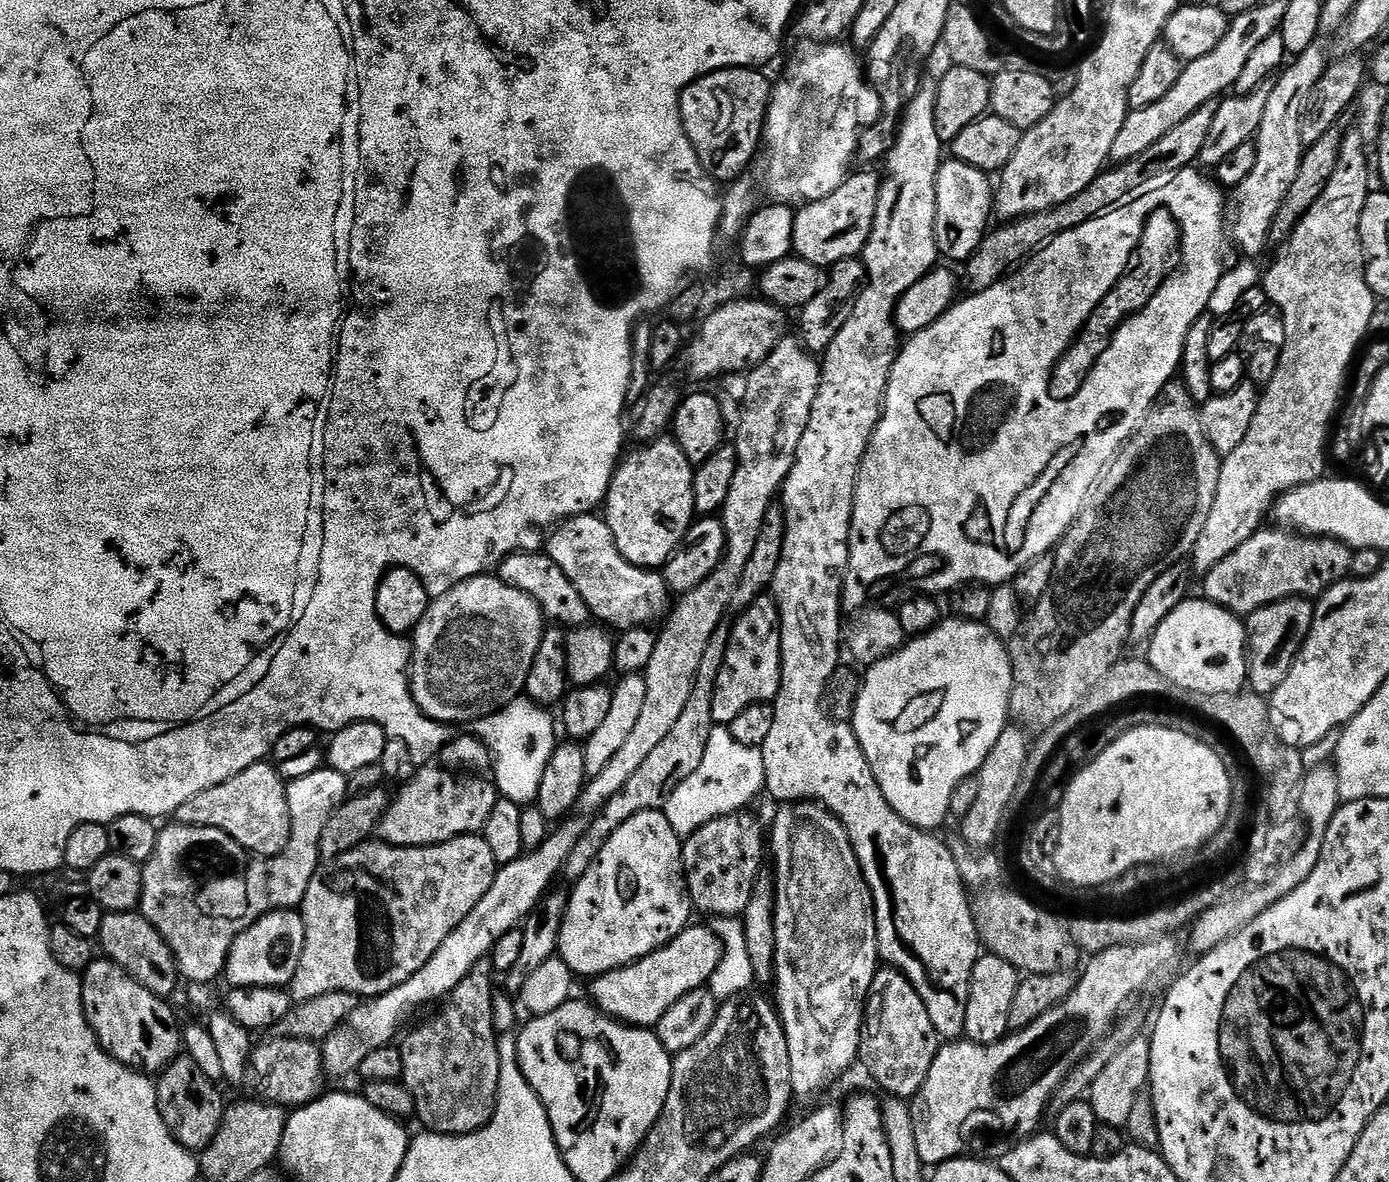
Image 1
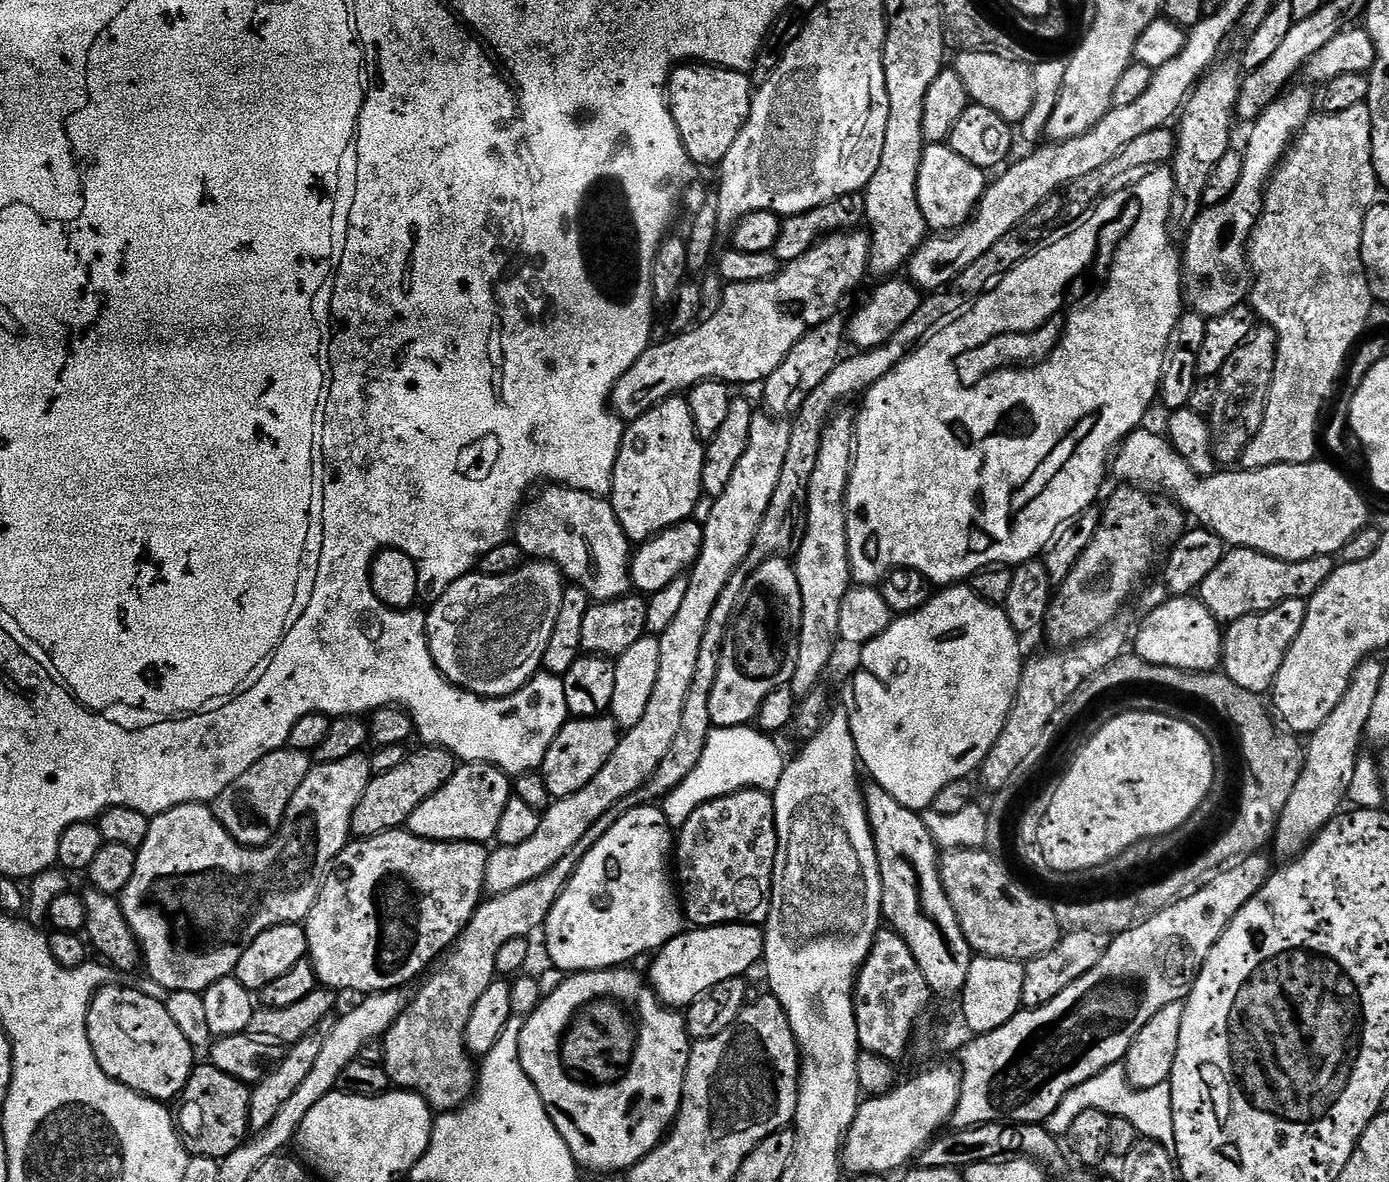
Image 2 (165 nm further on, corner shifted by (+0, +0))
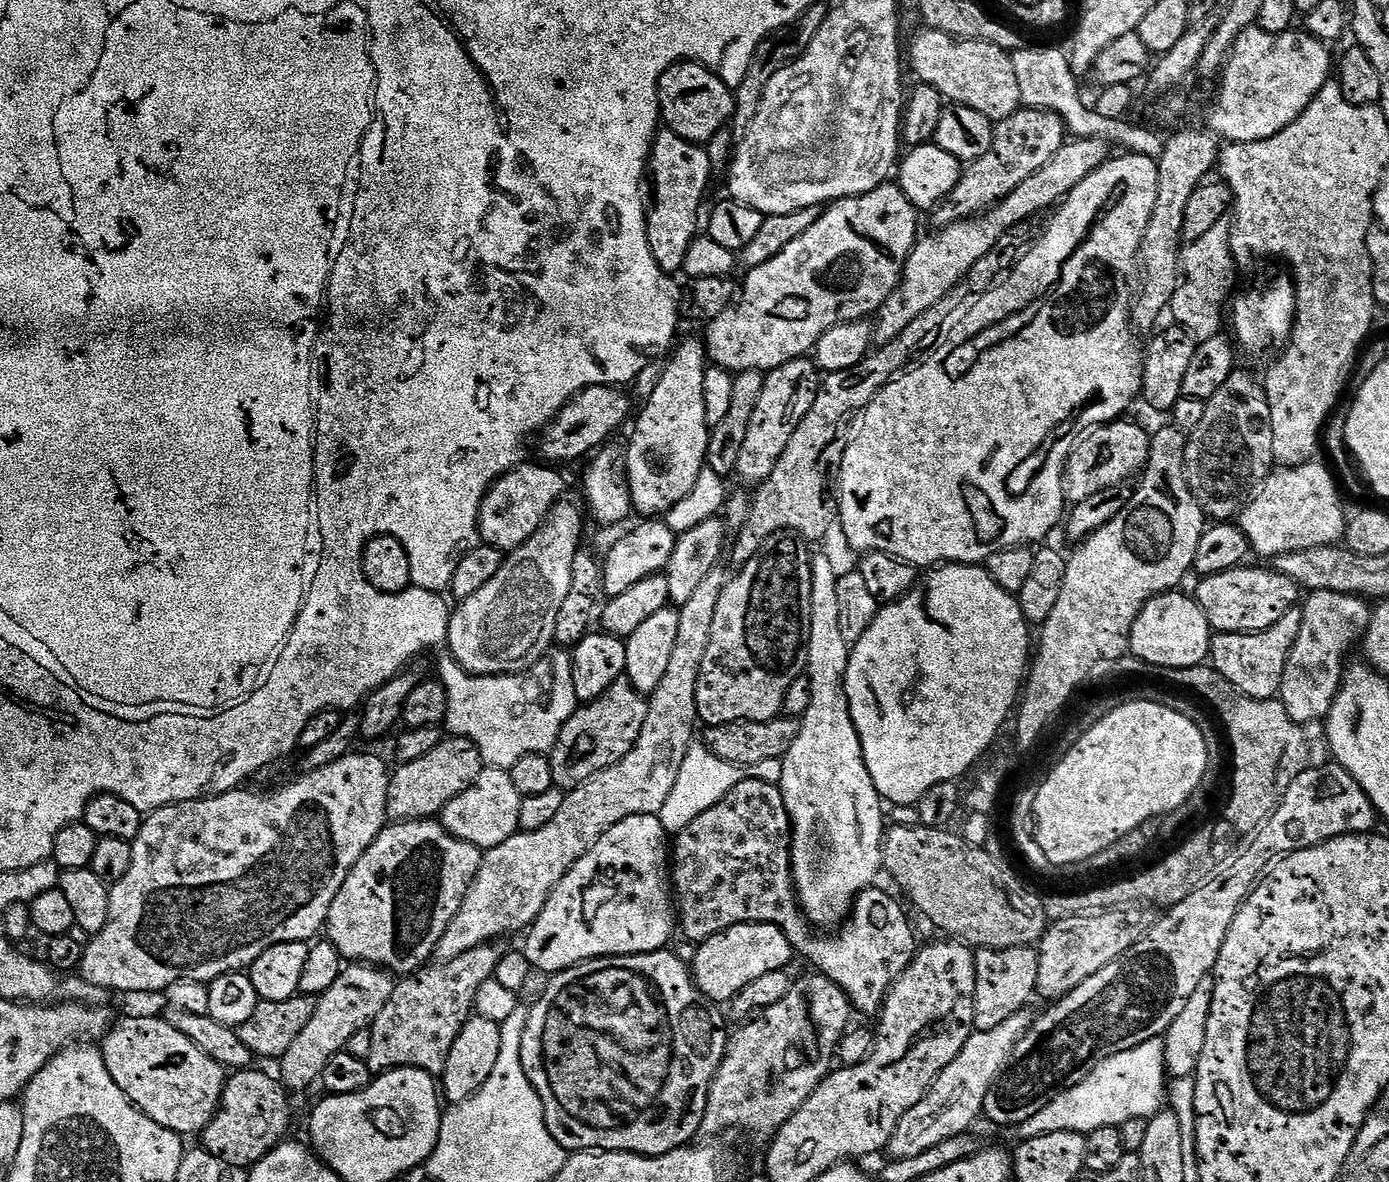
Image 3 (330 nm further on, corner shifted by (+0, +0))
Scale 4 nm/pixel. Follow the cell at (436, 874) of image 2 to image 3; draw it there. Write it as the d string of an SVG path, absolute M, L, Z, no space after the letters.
M435 819L389 823L380 831L376 841L364 851L362 858L358 858L358 862L350 870L346 882L342 882L342 890L338 890L338 894L330 906L330 914L326 925L326 938L338 949L345 961L375 964L377 968L383 968L393 974L411 974L420 971L433 959L436 944L442 938L442 934L446 934L446 926L450 926L450 922L458 914L458 910L478 874L481 859L481 848L470 842L462 842L458 838L454 838L444 829L444 825Z

